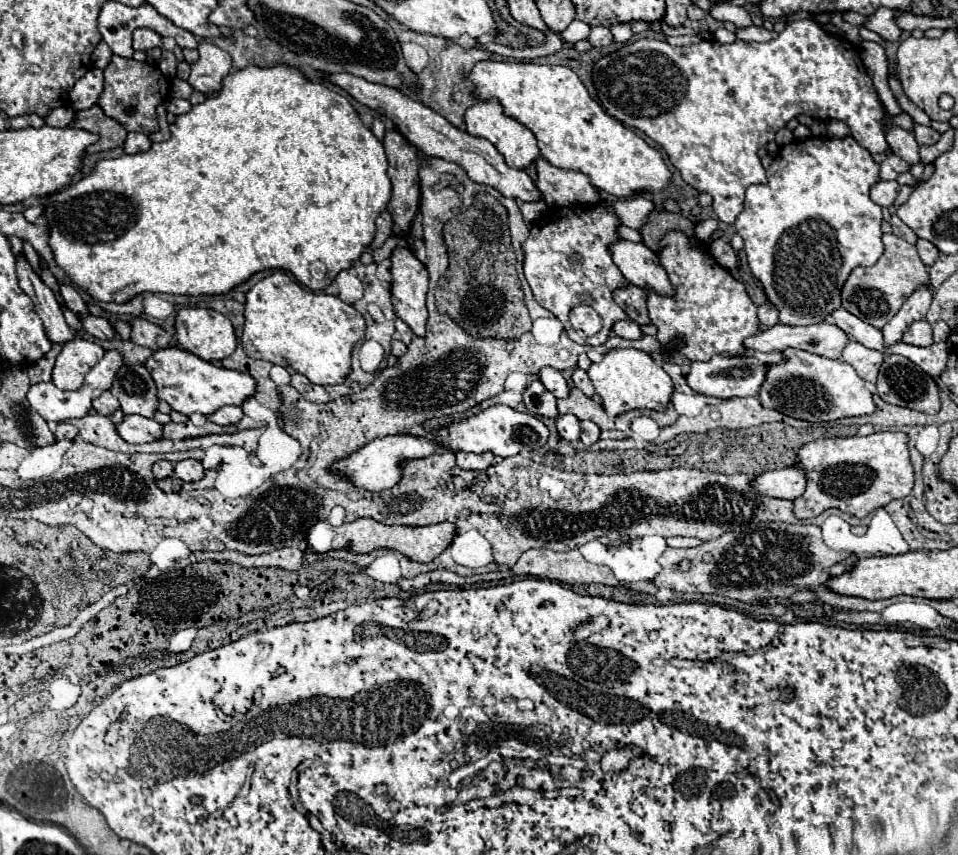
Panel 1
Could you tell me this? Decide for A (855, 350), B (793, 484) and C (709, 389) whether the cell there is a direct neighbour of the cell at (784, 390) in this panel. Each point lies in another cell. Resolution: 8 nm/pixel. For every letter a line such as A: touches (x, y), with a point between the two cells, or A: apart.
A: touches (855, 371)
B: apart
C: touches (766, 371)

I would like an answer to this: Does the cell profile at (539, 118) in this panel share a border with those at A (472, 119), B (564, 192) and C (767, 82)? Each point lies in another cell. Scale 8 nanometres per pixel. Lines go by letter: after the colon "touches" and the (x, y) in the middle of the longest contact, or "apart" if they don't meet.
A: touches (514, 118)
B: touches (572, 170)
C: touches (613, 116)

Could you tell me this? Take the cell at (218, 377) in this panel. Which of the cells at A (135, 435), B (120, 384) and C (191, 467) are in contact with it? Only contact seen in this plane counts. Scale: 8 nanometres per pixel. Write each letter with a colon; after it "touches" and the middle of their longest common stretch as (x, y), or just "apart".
A: apart
B: touches (152, 380)
C: apart

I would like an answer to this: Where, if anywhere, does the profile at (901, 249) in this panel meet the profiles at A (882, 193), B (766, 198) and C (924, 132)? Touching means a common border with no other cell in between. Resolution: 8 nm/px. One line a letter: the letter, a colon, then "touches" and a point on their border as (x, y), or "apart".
A: apart
B: touches (859, 266)
C: apart

